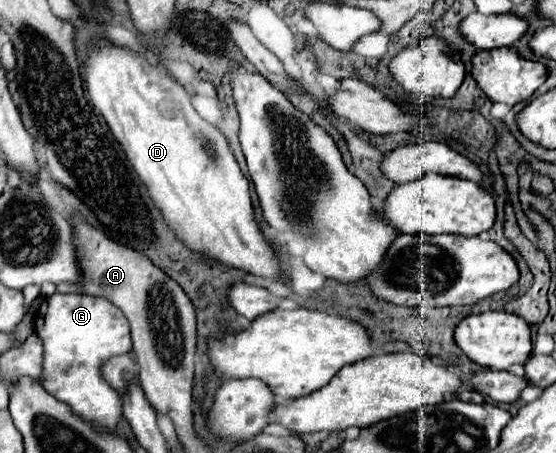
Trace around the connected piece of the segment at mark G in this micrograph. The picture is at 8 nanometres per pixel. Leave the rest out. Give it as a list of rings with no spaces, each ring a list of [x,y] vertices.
[[[53,294],[43,300],[35,314],[35,332],[45,346],[43,388],[57,400],[69,404],[81,418],[105,430],[115,430],[121,420],[121,396],[101,378],[99,366],[111,356],[131,350],[129,322],[121,310],[105,298]]]

